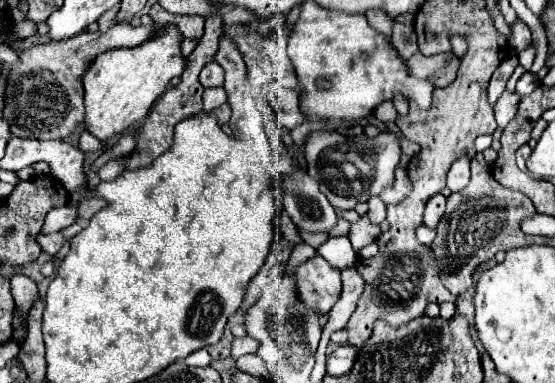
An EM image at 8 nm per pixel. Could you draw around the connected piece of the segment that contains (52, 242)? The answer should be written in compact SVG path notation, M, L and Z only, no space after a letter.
M76 224L70 226L70 228L64 228L64 230L56 232L56 234L46 234L46 236L44 234L38 234L36 240L40 242L40 246L42 246L44 252L56 256L60 252L60 248L64 246L64 242L66 242L66 236L64 234L74 234L74 232L78 232L78 226Z

